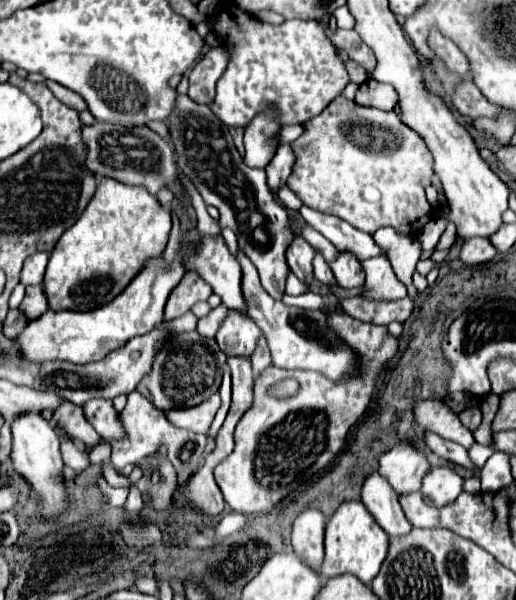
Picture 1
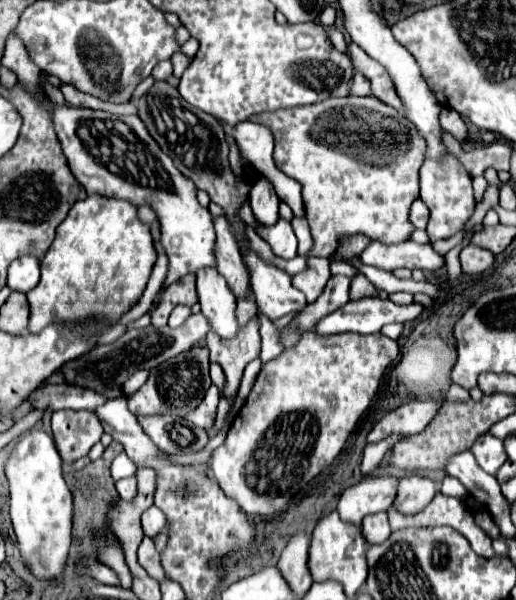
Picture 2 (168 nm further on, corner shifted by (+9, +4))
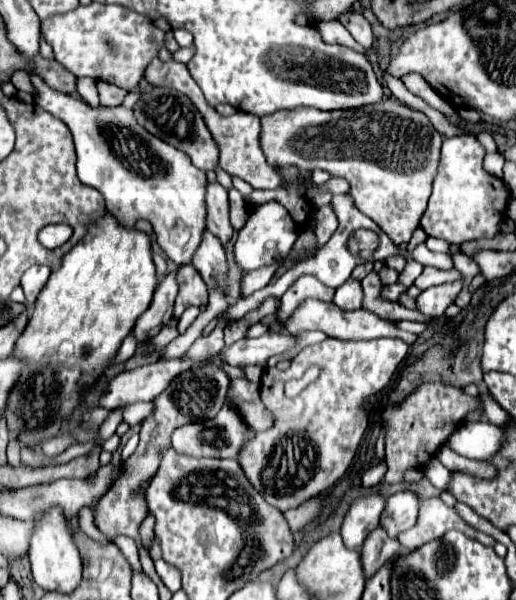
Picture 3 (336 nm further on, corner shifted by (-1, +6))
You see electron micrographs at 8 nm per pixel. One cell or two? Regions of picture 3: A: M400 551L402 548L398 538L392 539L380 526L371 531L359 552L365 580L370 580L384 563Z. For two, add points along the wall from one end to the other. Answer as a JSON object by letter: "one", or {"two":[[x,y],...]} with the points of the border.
{"A":"one"}

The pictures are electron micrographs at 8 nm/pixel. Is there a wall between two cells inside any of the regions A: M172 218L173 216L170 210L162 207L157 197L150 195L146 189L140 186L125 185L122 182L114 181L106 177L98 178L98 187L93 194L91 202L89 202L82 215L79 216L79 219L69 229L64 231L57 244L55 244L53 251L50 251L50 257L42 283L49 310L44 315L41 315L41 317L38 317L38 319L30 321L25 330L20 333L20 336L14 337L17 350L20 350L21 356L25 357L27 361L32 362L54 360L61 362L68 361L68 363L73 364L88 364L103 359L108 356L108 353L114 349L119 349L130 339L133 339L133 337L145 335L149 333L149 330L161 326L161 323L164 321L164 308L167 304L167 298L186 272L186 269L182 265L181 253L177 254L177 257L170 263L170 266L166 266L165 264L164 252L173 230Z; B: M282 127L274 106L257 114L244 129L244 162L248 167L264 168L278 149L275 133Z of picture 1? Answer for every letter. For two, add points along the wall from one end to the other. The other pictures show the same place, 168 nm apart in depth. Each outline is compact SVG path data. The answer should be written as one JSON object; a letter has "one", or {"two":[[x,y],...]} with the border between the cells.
{"A":{"two":[[163,258],[152,258],[119,294],[105,304],[85,311],[49,310]]},"B":"one"}

